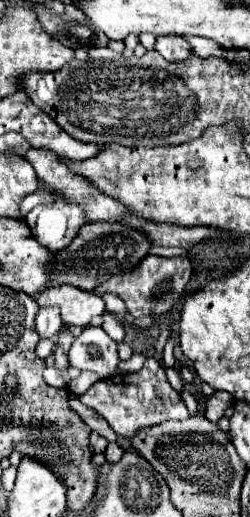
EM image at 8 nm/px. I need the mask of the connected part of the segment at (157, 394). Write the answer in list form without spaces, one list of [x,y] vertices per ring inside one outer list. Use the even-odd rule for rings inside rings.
[[[149,357],[145,361],[143,369],[139,369],[135,373],[127,373],[127,375],[119,375],[117,373],[113,377],[107,377],[107,379],[97,381],[79,399],[87,407],[95,409],[111,425],[111,429],[115,433],[119,433],[119,435],[123,435],[127,439],[133,437],[133,433],[137,429],[151,427],[151,425],[163,423],[167,419],[187,419],[189,417],[189,411],[183,405],[179,393],[167,381],[165,367],[155,357]]]

